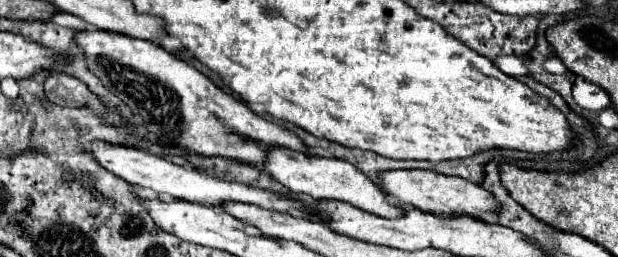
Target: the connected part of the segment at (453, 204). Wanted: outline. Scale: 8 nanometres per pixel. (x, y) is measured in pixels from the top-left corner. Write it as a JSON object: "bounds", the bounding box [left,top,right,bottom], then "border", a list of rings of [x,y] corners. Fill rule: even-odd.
{"bounds":[379,171,499,219],"border":[[[387,171],[379,175],[383,191],[403,205],[413,205],[425,213],[433,213],[439,217],[455,217],[469,215],[479,219],[483,213],[499,213],[499,201],[481,185],[475,185],[461,177],[447,177],[433,171]]]}

